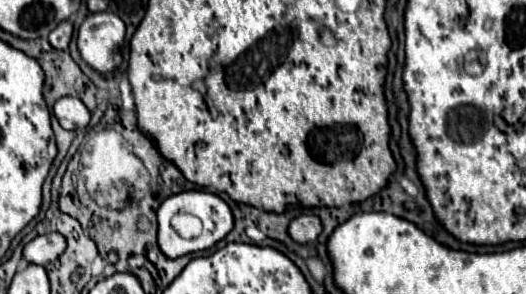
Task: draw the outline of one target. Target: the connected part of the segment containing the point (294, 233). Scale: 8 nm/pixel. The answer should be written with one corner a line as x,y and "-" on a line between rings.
302,214
302,216
296,216
292,222
290,222
290,228
288,228
290,236
300,242
300,244
308,244
308,242
316,242
316,238
320,236
322,232
322,222
316,214

